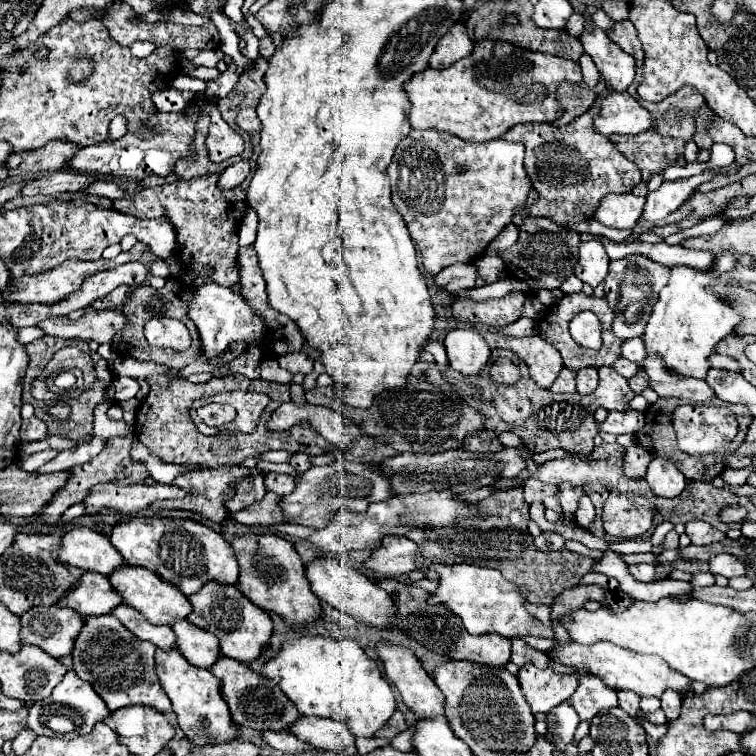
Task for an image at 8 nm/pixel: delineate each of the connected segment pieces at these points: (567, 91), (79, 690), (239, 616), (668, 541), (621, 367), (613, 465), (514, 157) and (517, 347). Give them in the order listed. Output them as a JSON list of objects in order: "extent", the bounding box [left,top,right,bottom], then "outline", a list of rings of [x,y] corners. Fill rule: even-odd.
[{"extent":[553,79,607,125],"outline":[[[599,79],[599,83],[593,90],[589,90],[584,82],[579,87],[563,82],[557,90],[558,102],[563,107],[563,115],[561,115],[561,119],[553,121],[553,125],[567,125],[575,117],[583,115],[589,109],[589,105],[593,103],[593,99],[597,99],[597,95],[605,87],[607,87],[607,83],[603,83],[603,79]],[[587,101],[589,101],[589,105],[587,105]]]},{"extent":[51,671,111,735],"outline":[[[67,671],[63,681],[55,687],[51,701],[59,703],[59,705],[67,705],[81,715],[81,721],[77,723],[73,735],[89,733],[95,723],[99,723],[107,715],[111,715],[111,711],[107,709],[103,699],[99,699],[99,695],[95,695],[95,689],[89,683],[83,683],[75,675],[75,671]]]},{"extent":[187,581,273,663],"outline":[[[213,581],[213,583],[207,583],[199,593],[191,595],[189,601],[193,605],[193,613],[187,619],[199,629],[205,629],[217,635],[221,643],[221,653],[225,657],[237,659],[241,663],[251,663],[261,655],[261,651],[269,647],[269,639],[273,635],[271,617],[259,607],[255,607],[247,597],[243,597],[243,593],[237,587],[231,587],[231,585],[219,587],[219,583]]]},{"extent":[651,531,679,555],"outline":[[[669,531],[669,533],[665,535],[661,547],[653,547],[651,551],[653,551],[655,555],[659,555],[659,553],[663,553],[665,549],[679,549],[679,535],[675,533],[675,531]]]},{"extent":[611,359,639,379],"outline":[[[617,359],[613,365],[611,365],[619,375],[623,375],[625,379],[629,379],[629,377],[633,377],[637,371],[639,371],[639,367],[635,365],[635,363],[631,363],[631,361],[627,361],[627,359]]]},{"extent":[529,457,625,493],"outline":[[[577,457],[551,459],[529,477],[549,485],[555,485],[557,481],[567,481],[579,487],[587,485],[589,481],[599,481],[607,489],[619,489],[621,493],[625,493],[623,459],[607,459],[607,461],[593,461],[593,459],[581,461]]]},{"extent":[389,131,531,275],"outline":[[[411,131],[395,149],[393,163],[389,165],[391,177],[391,201],[399,215],[405,219],[413,243],[421,251],[423,271],[437,275],[441,269],[453,263],[467,263],[487,249],[487,245],[503,231],[515,211],[521,211],[531,181],[523,169],[525,147],[521,143],[509,143],[505,139],[493,139],[485,143],[471,143],[447,133],[437,131]]]},{"extent":[481,331,563,389],"outline":[[[481,331],[481,333],[489,349],[513,351],[529,367],[529,375],[539,387],[545,389],[551,387],[551,383],[557,379],[559,371],[563,369],[563,359],[559,351],[551,343],[543,341],[539,335],[519,339],[519,337],[509,337],[491,331]]]}]

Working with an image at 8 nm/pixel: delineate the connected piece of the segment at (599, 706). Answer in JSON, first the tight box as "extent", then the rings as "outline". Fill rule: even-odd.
{"extent":[549,659,619,719],"outline":[[[549,659],[551,667],[557,671],[557,673],[567,673],[567,675],[579,675],[577,679],[577,689],[575,693],[571,695],[573,699],[573,707],[579,715],[579,719],[593,719],[597,713],[605,711],[605,709],[611,709],[611,707],[617,707],[619,705],[619,699],[617,699],[617,691],[609,685],[605,685],[605,681],[597,675],[591,675],[591,673],[585,673],[585,671],[579,671],[575,667],[567,667],[567,665],[561,665],[553,659]]]}

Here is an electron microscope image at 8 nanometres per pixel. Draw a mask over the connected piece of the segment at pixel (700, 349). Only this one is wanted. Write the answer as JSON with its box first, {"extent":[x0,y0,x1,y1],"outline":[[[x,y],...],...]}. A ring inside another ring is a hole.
{"extent":[643,253,741,379],"outline":[[[723,253],[715,257],[715,267],[709,273],[689,267],[673,267],[669,283],[661,289],[645,327],[643,343],[647,355],[659,355],[663,365],[677,375],[705,379],[709,371],[709,357],[715,353],[715,345],[731,335],[735,325],[741,321],[739,313],[709,289],[709,285],[715,285],[725,271],[735,267],[735,263],[737,259],[731,253]]]}

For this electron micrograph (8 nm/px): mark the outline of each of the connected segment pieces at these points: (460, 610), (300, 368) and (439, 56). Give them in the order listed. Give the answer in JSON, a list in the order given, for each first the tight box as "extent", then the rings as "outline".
[{"extent":[429,565,555,639],"outline":[[[429,565],[439,575],[439,587],[429,597],[431,605],[443,605],[455,617],[459,617],[465,629],[471,635],[485,635],[485,633],[499,633],[503,637],[517,637],[517,635],[537,635],[555,639],[551,627],[545,627],[541,621],[533,619],[525,609],[525,597],[519,595],[517,587],[503,579],[503,575],[495,569],[477,567],[477,565]]]},{"extent":[277,353,313,375],"outline":[[[289,353],[289,355],[283,355],[277,359],[279,367],[291,371],[293,375],[295,373],[303,373],[303,375],[309,375],[313,371],[313,361],[305,355],[305,353]]]},{"extent":[429,21,473,69],"outline":[[[459,21],[455,23],[449,33],[437,43],[433,55],[431,55],[431,61],[429,61],[429,67],[433,69],[443,69],[443,67],[449,67],[453,65],[455,61],[471,55],[473,51],[473,43],[471,39],[467,37],[467,31],[465,31],[465,23]]]}]

